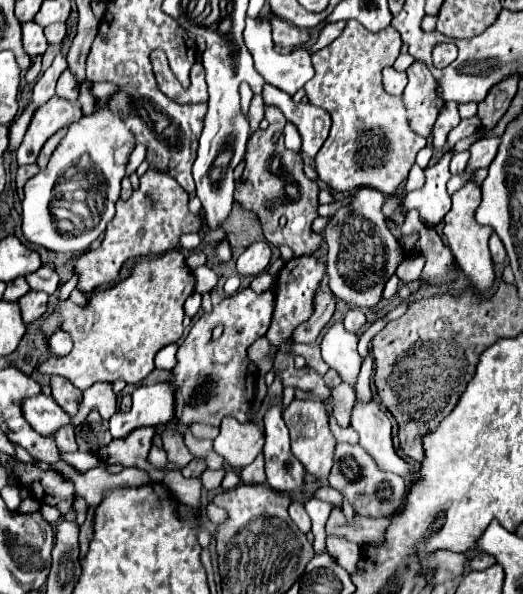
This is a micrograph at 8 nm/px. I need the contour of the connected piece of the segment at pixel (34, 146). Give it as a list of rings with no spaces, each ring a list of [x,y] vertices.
[[[54,96],[46,104],[42,104],[34,112],[34,116],[30,120],[30,126],[26,130],[24,142],[16,150],[18,164],[20,166],[34,164],[42,146],[46,144],[46,140],[54,132],[58,132],[60,128],[66,128],[72,122],[76,122],[76,110],[78,110],[78,118],[82,118],[80,106],[74,106],[72,102],[68,102],[66,98],[60,98],[60,96]]]

